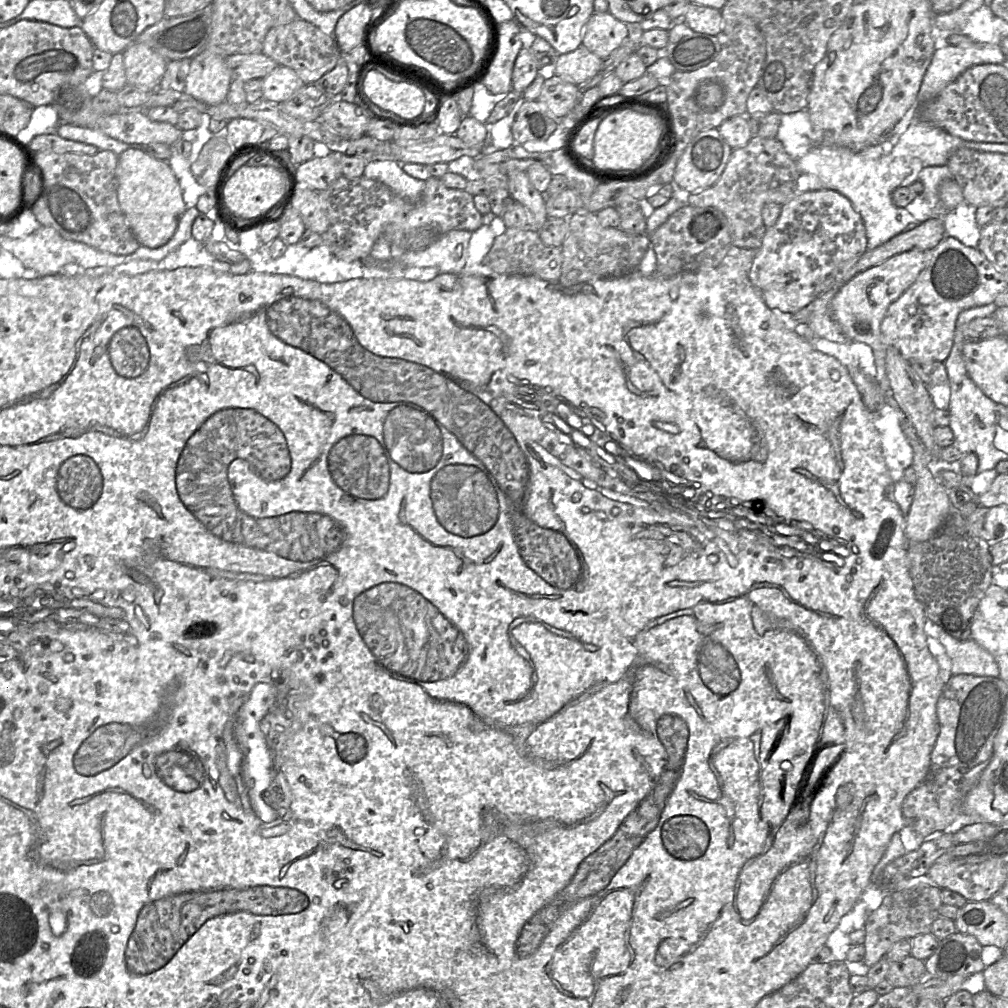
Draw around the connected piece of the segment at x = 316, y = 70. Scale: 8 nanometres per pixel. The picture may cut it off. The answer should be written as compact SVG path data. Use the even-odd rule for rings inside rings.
M301 19L270 29L264 39L262 53L278 65L293 69L305 85L316 83L341 60L341 51L334 35L327 35L317 26Z

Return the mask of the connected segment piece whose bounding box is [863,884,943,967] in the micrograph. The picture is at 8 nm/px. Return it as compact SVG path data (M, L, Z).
M919 884L916 887L897 891L885 896L882 904L874 910L866 920L864 930L866 932L864 962L872 967L883 957L894 943L903 938L914 938L922 933L929 933L932 923L940 916L941 900L940 887Z

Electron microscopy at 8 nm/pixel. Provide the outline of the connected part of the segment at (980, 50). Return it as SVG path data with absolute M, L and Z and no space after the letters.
M974 43L970 47L939 47L926 70L915 106L933 99L968 68L1001 63L1005 63L1005 56L999 45Z

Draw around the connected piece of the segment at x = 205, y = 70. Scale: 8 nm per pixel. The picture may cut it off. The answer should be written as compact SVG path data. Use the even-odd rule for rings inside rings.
M206 50L192 58L184 92L207 105L226 101L232 73L225 58Z

